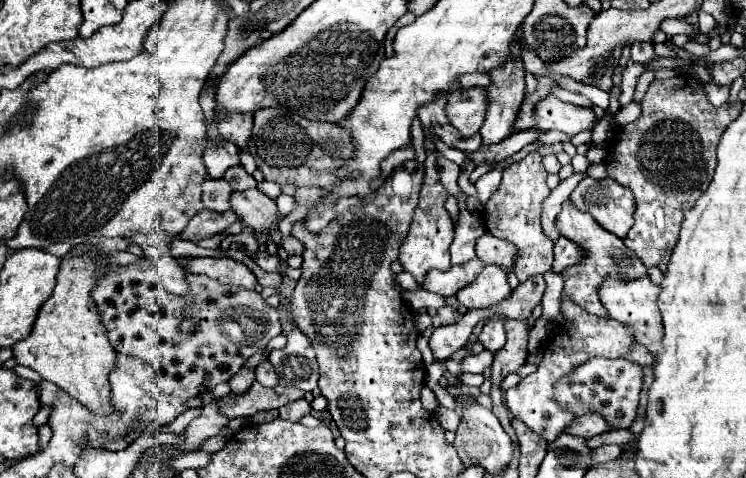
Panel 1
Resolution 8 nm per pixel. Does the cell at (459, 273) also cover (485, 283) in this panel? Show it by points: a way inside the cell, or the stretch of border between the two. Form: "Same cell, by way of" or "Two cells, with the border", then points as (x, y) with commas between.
Two cells, with the border (456, 295), (458, 290), (471, 284), (476, 279), (476, 276), (480, 275), (485, 265)

